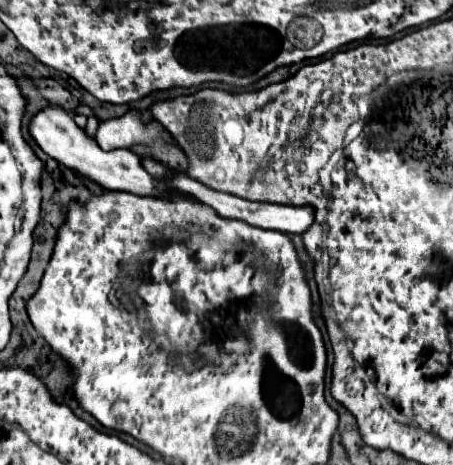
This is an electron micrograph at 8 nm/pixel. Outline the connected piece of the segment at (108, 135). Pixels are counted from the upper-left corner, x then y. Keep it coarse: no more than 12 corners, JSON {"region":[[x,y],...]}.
{"region":[[138,111],[102,121],[94,136],[100,149],[114,151],[164,139],[154,121],[142,125]]}

